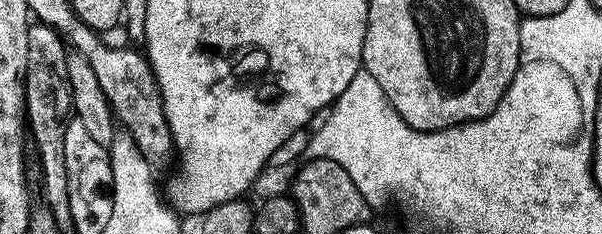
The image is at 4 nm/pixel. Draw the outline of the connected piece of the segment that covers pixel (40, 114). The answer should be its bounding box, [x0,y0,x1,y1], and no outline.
[24,21,73,206]

